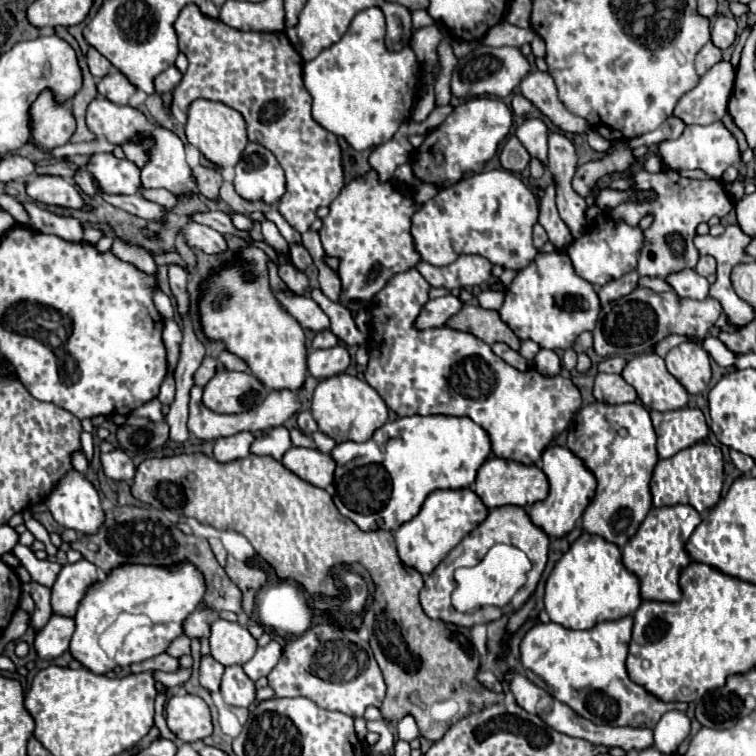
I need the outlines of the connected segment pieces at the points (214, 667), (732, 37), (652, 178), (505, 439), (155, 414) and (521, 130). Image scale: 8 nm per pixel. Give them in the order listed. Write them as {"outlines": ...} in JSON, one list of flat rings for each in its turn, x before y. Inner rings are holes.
{"outlines":[[[202,655,202,659,200,659,200,685,204,689,218,691,222,673,224,673,224,667,218,661,214,661,210,655]],[[716,17,712,25,712,43,720,49,728,49,736,41,736,29,734,17]],[[670,169,660,171,656,175,648,171,638,171,634,173,634,181,636,181,634,189,656,189,658,199,654,203,622,203,612,211,612,217,624,219,630,225,638,225,642,217,652,215,652,225,644,231,646,245,638,259,638,273,642,277,664,279,670,273,678,273,682,269,694,269,698,263,698,251,692,243,696,227,714,215,724,217,734,207,724,185,714,179,706,181,686,179]],[[408,269,404,273,394,275,384,289,380,289,370,301,370,329,368,329,368,353,370,361,364,371,364,379,370,387,374,387,380,397,386,401,388,409,404,415,454,415,454,417,470,417,478,423,492,441,492,453,502,459,512,459,524,465,536,465,540,461,542,451,550,445,554,435,562,433,576,411,582,405,580,391,572,383,572,379,564,373,546,377,538,373,534,367,526,371,518,371,508,365,504,359,492,353,490,345,472,333,456,331,450,327,434,327,434,329,418,329,414,321,418,319,420,309,428,301,428,281,416,271]],[[154,398,148,403,138,407,136,411,132,411,131,414,136,417,144,417,150,421,164,421,165,416,161,412,162,404,159,402,158,398]],[[526,119,516,129,516,137,526,147,530,157,536,157,542,165,548,163,548,127,540,119]]]}

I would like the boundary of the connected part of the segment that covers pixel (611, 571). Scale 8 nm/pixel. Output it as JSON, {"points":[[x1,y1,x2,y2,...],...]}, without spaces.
{"points":[[586,531,554,565,544,595,544,607,550,619,568,629,590,629,598,621,628,617,638,609,640,601,640,581,622,565,618,545]]}

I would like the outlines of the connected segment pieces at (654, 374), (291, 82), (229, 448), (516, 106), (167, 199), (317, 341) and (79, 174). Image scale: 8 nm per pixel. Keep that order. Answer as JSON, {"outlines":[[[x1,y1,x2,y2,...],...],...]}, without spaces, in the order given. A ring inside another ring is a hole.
{"outlines":[[[656,353,638,355,628,361,622,377,636,389,646,409,674,411,688,405,688,391,668,373,664,359]],[[194,3,186,5,180,11,180,17,174,27,180,41,180,51,188,57,190,65,180,85,174,89,172,103,178,105,182,111,186,111,194,99,202,97,210,101,222,101,234,107,236,111,240,111,248,125,248,141,270,149,286,173,286,193,282,195,278,205,280,215,298,233,308,231,316,219,316,209,322,205,330,205,342,191,344,169,342,169,342,149,338,145,338,137,328,129,322,129,322,125,318,125,310,115,312,97,302,83,304,59,292,47,284,31,276,31,276,33,238,31,222,23,220,19,210,19,202,15]],[[248,431,236,433,232,437,216,439,214,443,214,459,220,463,230,463,236,459,244,459,250,453,250,445,254,441,254,435]],[[516,93,514,99,512,99,512,111,514,111,516,115,524,117,524,115,528,115,530,109,532,109,532,103,530,103,528,99,524,99,520,93]],[[140,185,140,193,142,193,144,199,148,199,148,201,152,201,152,203,158,203,158,205,162,205,162,207,168,207,168,209,174,209,174,207,178,205,176,195,172,195,172,193,166,191,166,189,144,189,144,187]],[[320,331,316,333,314,341,312,341,312,349,328,349,328,347,336,347,340,341,332,331]],[[80,169,80,171,76,171,74,173,74,183,86,193,86,195,96,195,96,187,94,187,94,181,92,181,92,177,90,177,90,173,86,171,86,169]]]}

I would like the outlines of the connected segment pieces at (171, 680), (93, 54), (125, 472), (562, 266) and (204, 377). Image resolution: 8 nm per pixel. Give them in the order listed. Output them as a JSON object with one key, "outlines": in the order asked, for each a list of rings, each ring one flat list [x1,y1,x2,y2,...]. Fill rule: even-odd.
{"outlines":[[[192,669,179,670,174,673,166,673,160,670,153,671,153,677,157,682,161,682,166,685,167,688,175,687,185,683,192,674]],[[90,47,90,49,88,49,86,59,88,59,90,73,92,73,94,77,104,77,104,75,108,75,108,71,112,69,110,61,108,61,106,57,102,57,102,55,100,55,100,53,98,53,94,47]],[[114,449,112,453,102,455,102,467,106,477,112,481,132,481,136,473,132,459,122,449]],[[552,251,536,255,526,269,518,271,498,313,520,339,532,339,544,349,570,349,582,331,594,331,600,301,594,287,576,275,570,257]],[[204,357,202,365,200,365,198,371,194,373,194,385,204,387,204,385,214,377,214,373,216,373,216,359,212,359,212,357]]]}

